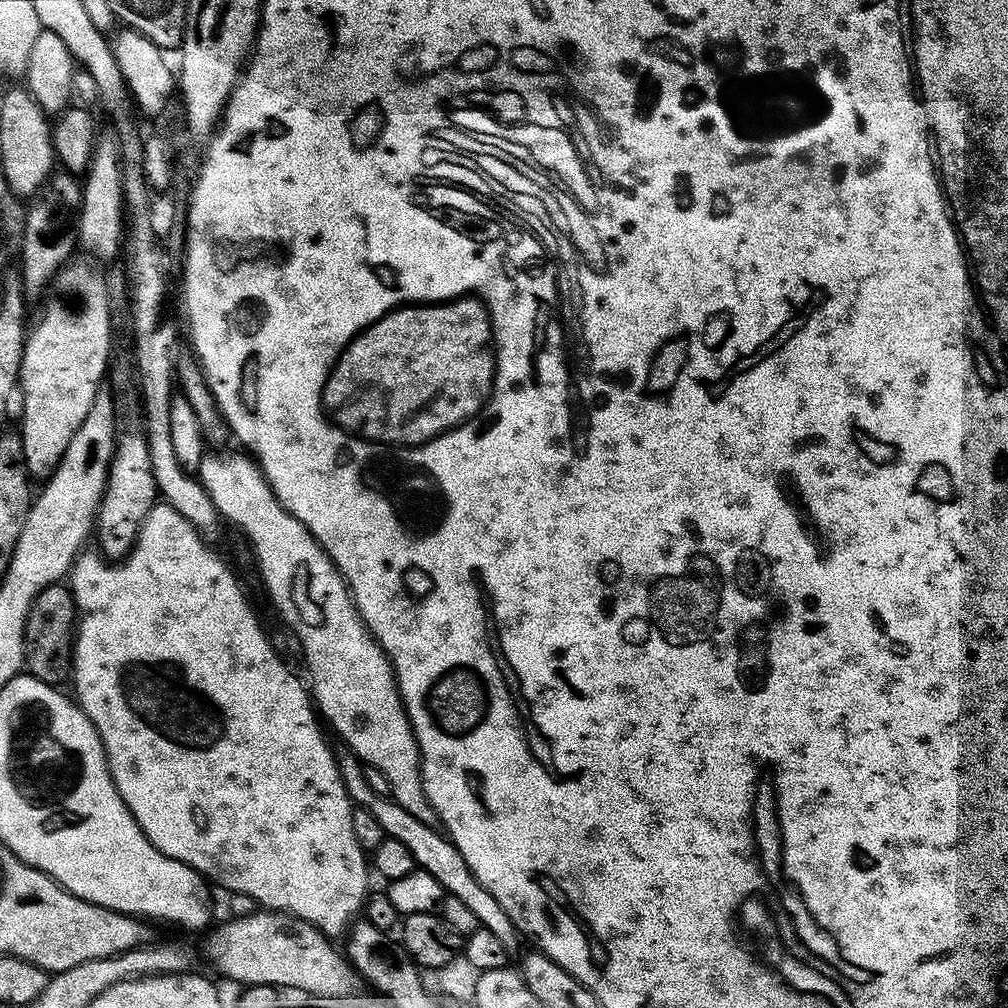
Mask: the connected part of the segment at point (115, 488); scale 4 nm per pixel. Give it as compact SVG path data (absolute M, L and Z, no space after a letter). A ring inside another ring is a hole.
M121 431L116 438L116 449L112 451L112 464L108 467L108 481L104 487L104 497L96 512L94 540L97 540L101 556L112 562L123 561L136 545L136 535L150 510L158 503L158 493L154 474L150 466L150 450L143 431Z

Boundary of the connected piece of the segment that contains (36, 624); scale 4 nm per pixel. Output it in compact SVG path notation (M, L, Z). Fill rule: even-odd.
M57 582L43 588L34 598L24 627L24 668L34 678L53 686L69 679L74 643L74 605L71 587Z

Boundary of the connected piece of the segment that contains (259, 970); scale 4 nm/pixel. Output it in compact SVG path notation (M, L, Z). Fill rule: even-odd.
M271 910L255 911L229 924L220 924L216 929L213 927L207 933L204 948L222 975L237 980L240 986L269 984L279 990L298 987L303 991L312 989L317 994L331 993L336 998L353 995L351 992L358 983L357 972L329 937L295 916Z

